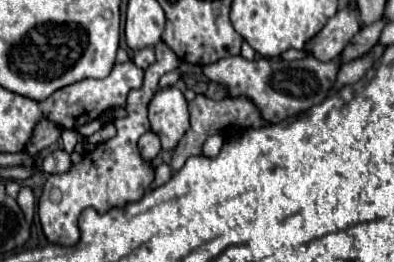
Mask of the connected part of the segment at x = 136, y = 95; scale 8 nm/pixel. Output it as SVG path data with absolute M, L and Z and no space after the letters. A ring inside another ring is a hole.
M159 41L155 45L155 63L149 65L145 69L145 81L143 87L133 89L127 97L127 105L125 117L117 117L113 121L117 135L113 139L107 139L105 143L99 143L93 151L89 151L79 163L71 165L69 171L61 173L61 175L51 175L45 183L43 195L39 199L39 221L43 227L43 233L47 235L47 239L51 243L57 245L75 245L75 241L79 241L79 215L83 209L87 207L95 207L99 213L105 213L111 207L119 207L125 205L127 201L137 201L143 197L143 193L149 189L149 185L155 179L155 169L151 165L151 161L145 161L137 149L137 139L149 131L149 121L147 121L147 105L153 99L157 87L159 87L159 79L161 75L177 69L181 65L179 57L175 57L175 53L171 53L171 49L167 49L167 45L163 41ZM57 187L61 191L61 199L59 201L51 201L49 193L51 189Z

